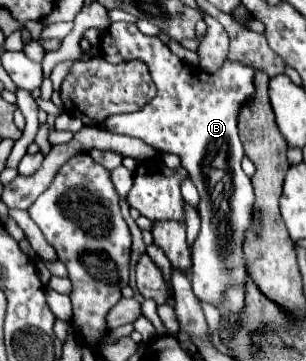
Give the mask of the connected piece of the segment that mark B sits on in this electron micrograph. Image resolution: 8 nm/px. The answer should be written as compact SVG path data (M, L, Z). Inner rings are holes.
M111 23L111 27L107 27L107 31L103 33L101 51L109 63L121 63L121 61L131 61L131 59L141 59L141 61L149 63L151 77L155 77L155 85L157 85L155 99L135 113L109 117L107 121L103 121L103 127L111 133L139 137L161 153L175 153L181 157L181 165L187 169L187 173L189 173L191 181L195 183L199 197L201 197L201 201L199 201L201 231L199 231L199 237L191 249L191 257L193 257L191 285L193 285L195 295L201 301L207 301L207 303L219 307L221 315L229 319L227 329L221 331L221 339L227 339L229 329L239 321L239 315L229 315L227 311L223 311L223 307L221 307L223 291L231 283L245 283L247 269L245 269L245 261L243 261L241 241L243 241L243 233L251 227L251 221L253 221L251 219L253 197L247 197L247 175L241 169L243 145L237 135L237 109L253 95L253 73L255 71L251 67L245 67L235 61L225 61L225 65L217 73L205 73L199 69L189 71L189 65L183 63L179 57L175 57L159 37L143 35L137 29L137 25L133 25L133 23Z

